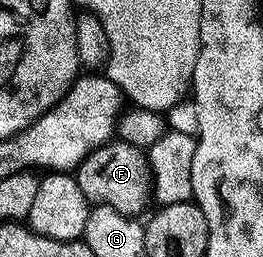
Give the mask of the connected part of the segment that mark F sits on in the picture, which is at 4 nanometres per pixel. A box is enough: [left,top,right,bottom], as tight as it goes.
[76,141,152,217]

